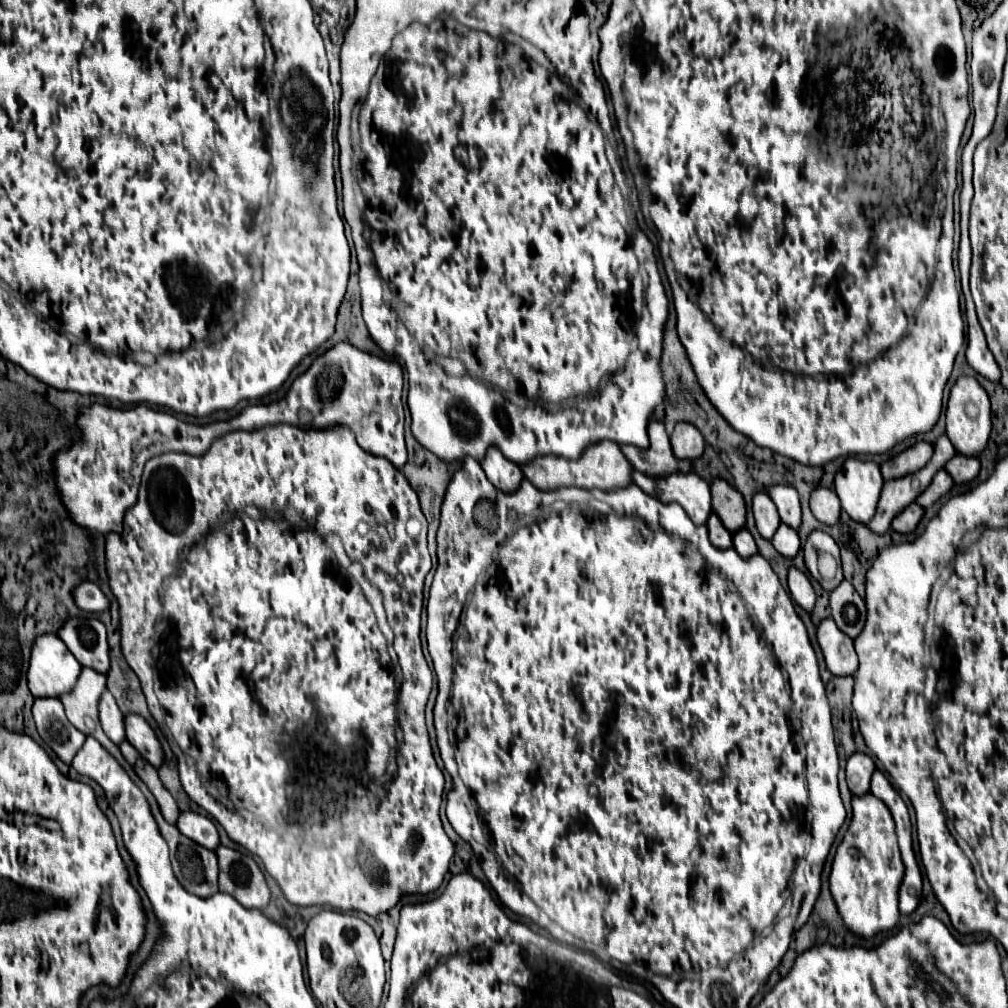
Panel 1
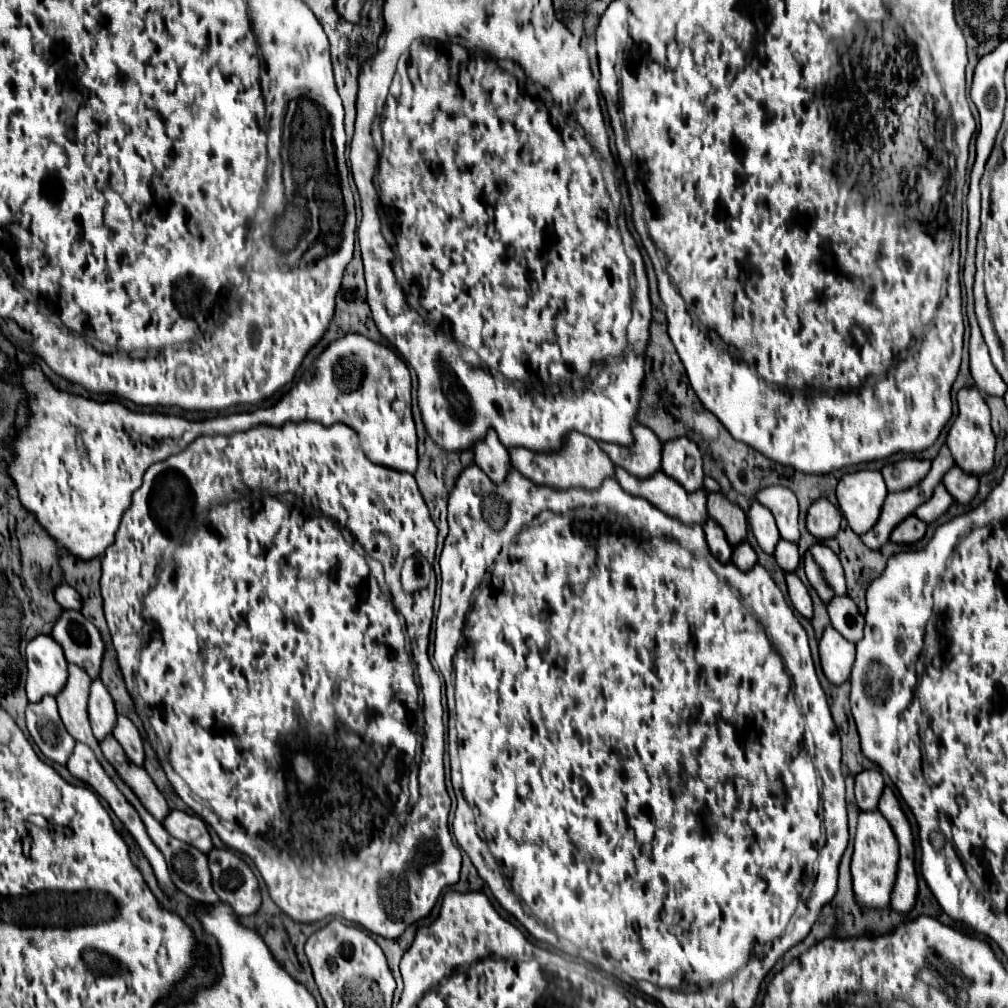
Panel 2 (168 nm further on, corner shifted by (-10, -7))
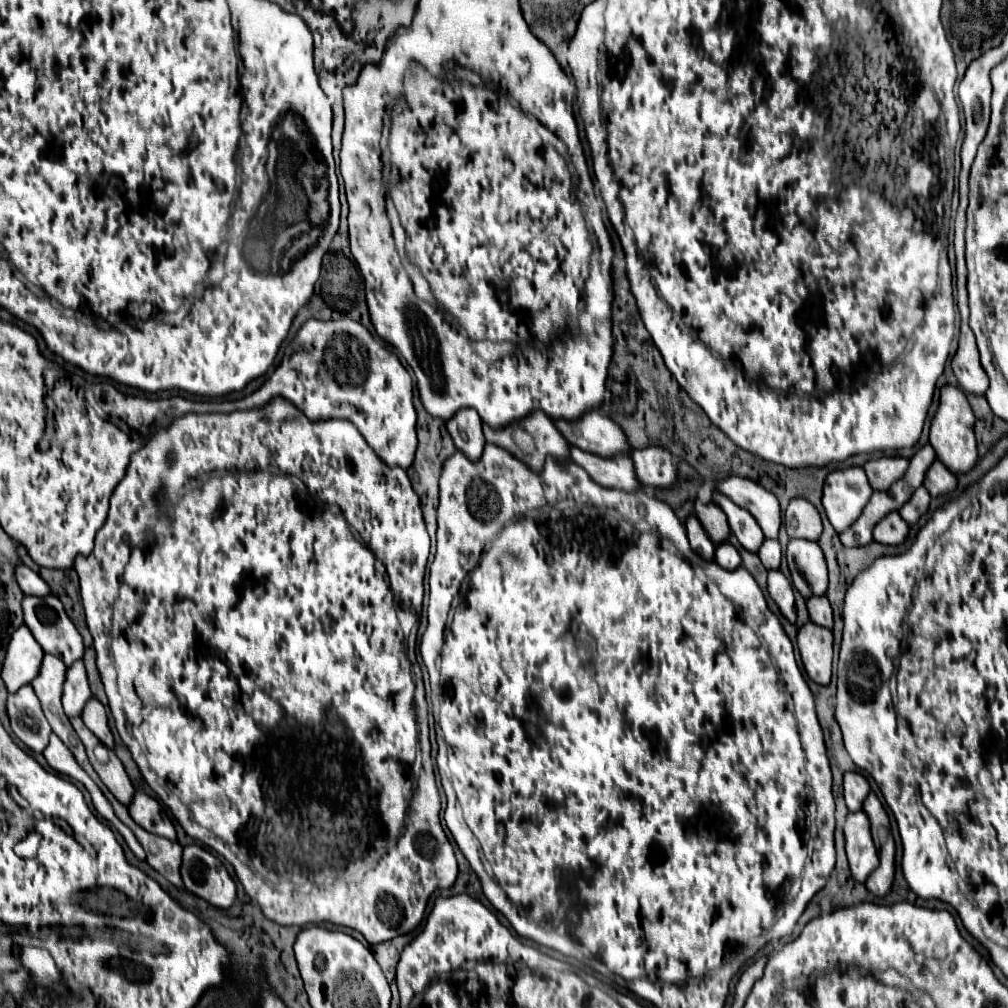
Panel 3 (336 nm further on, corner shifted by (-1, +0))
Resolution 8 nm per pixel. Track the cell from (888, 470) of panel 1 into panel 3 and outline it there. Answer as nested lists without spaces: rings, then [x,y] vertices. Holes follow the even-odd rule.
[[[883,457],[871,459],[865,463],[865,473],[875,491],[887,491],[895,481],[899,481],[909,467],[909,459],[905,457]]]

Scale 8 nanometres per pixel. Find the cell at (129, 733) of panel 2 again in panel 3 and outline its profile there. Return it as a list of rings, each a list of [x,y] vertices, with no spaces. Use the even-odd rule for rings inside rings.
[[[95,697],[89,699],[81,717],[83,717],[85,725],[101,739],[103,745],[107,745],[109,749],[115,747],[115,737],[113,737],[113,731],[109,727],[109,719],[105,715],[105,707],[101,705],[101,701],[97,701]]]

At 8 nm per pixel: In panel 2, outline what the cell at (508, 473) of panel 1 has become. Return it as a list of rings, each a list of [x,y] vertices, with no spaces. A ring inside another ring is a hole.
[[[488,430],[484,440],[476,442],[474,462],[480,470],[488,474],[488,478],[492,478],[492,482],[504,482],[504,478],[508,476],[508,450],[500,444],[494,430]]]

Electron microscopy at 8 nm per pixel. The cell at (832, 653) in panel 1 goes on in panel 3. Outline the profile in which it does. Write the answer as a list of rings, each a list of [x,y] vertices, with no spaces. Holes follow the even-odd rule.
[[[809,621],[799,629],[797,643],[807,675],[819,685],[829,685],[833,663],[833,633]]]

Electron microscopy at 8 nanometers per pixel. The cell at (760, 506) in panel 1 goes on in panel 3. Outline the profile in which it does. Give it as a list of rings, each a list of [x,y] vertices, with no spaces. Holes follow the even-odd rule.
[[[713,491],[713,503],[717,503],[725,511],[731,531],[737,535],[739,543],[745,549],[757,553],[765,535],[763,531],[759,531],[759,525],[755,523],[755,519],[751,519],[751,513],[743,511],[741,507],[735,507],[735,503],[731,503],[731,499],[727,499],[725,495],[719,495],[719,491]]]

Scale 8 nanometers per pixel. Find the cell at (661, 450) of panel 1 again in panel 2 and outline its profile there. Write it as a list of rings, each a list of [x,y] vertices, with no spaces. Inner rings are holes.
[[[634,424],[632,438],[632,446],[616,446],[606,442],[598,442],[598,446],[610,456],[616,466],[624,466],[630,474],[636,474],[638,478],[646,478],[648,474],[660,470],[662,444],[656,434],[652,434],[652,430],[648,430],[646,426]]]

